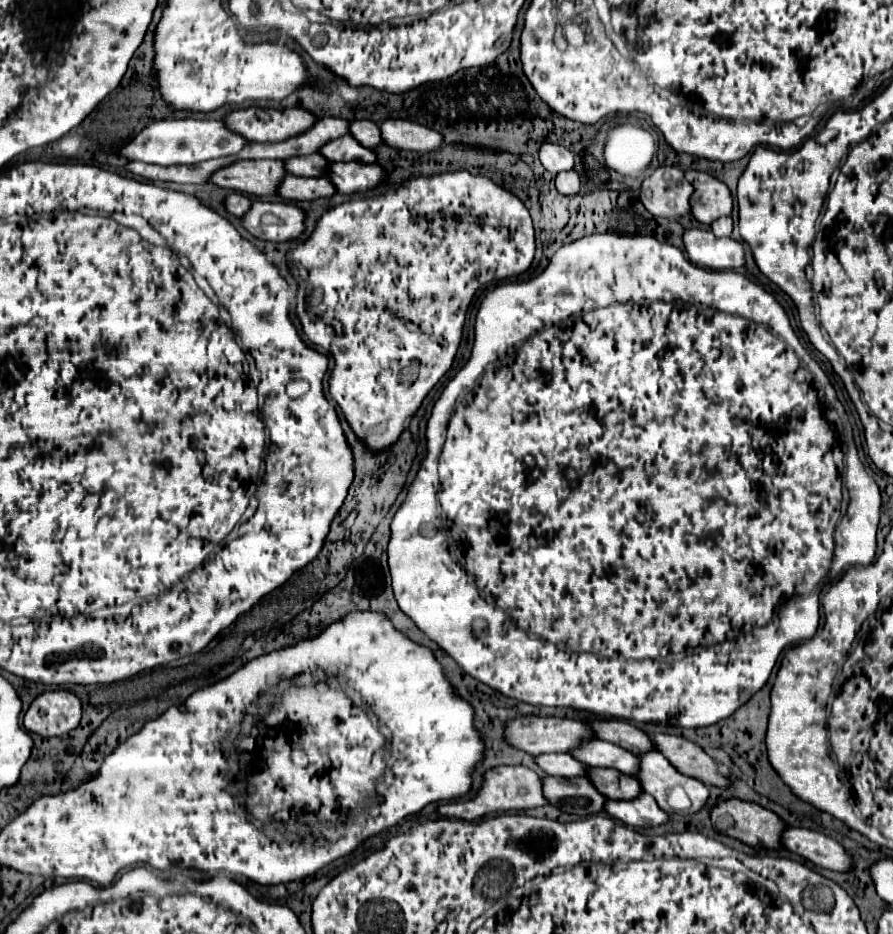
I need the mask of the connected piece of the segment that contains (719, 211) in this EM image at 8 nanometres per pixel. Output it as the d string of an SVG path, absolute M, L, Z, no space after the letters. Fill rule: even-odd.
M687 169L685 179L695 187L691 197L691 213L699 223L709 225L723 215L731 215L733 199L725 183L695 169Z

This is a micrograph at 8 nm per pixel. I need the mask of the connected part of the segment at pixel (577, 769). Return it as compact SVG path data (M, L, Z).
M545 753L535 757L537 765L547 773L555 777L575 777L575 775L585 775L587 765L575 761L569 753Z

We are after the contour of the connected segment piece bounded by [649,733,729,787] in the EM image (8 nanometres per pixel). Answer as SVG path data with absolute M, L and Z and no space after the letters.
M651 733L649 735L653 747L665 755L665 759L679 771L695 779L703 779L707 785L727 787L729 779L717 771L713 759L695 743L685 737L667 735L667 733Z

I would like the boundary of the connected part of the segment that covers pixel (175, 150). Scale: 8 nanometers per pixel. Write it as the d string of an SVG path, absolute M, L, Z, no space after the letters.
M161 119L149 123L137 137L119 149L119 155L129 161L145 161L155 165L177 165L177 163L199 163L215 157L225 157L241 151L247 141L241 135L233 135L223 121L215 119Z

